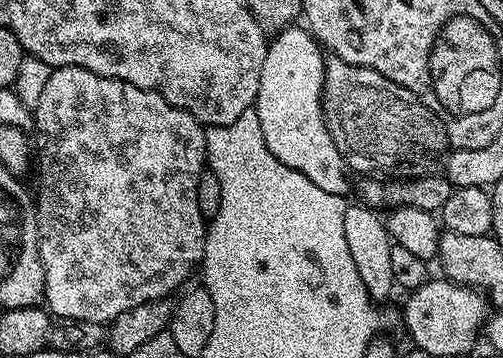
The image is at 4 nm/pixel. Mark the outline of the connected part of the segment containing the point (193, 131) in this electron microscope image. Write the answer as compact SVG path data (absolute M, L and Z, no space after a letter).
M57 66L52 71L50 80L46 83L46 89L42 91L42 100L38 100L38 104L34 108L34 126L36 122L36 138L34 134L34 158L40 162L40 183L37 184L36 190L34 186L34 205L36 208L36 234L40 238L40 259L42 260L42 268L44 269L44 302L47 309L51 311L57 319L73 318L74 320L94 320L110 324L118 316L122 316L122 312L130 312L130 308L138 308L138 304L146 304L153 302L159 298L167 298L173 292L179 291L184 281L191 276L199 267L200 262L204 259L204 236L206 233L206 219L202 216L202 212L198 212L198 180L200 175L206 170L206 155L204 152L204 131L205 127L195 118L190 116L190 112L186 112L182 108L178 108L174 104L170 104L156 90L143 90L129 82L123 82L117 78L103 78L94 72L90 72L86 68L78 68L77 66Z

